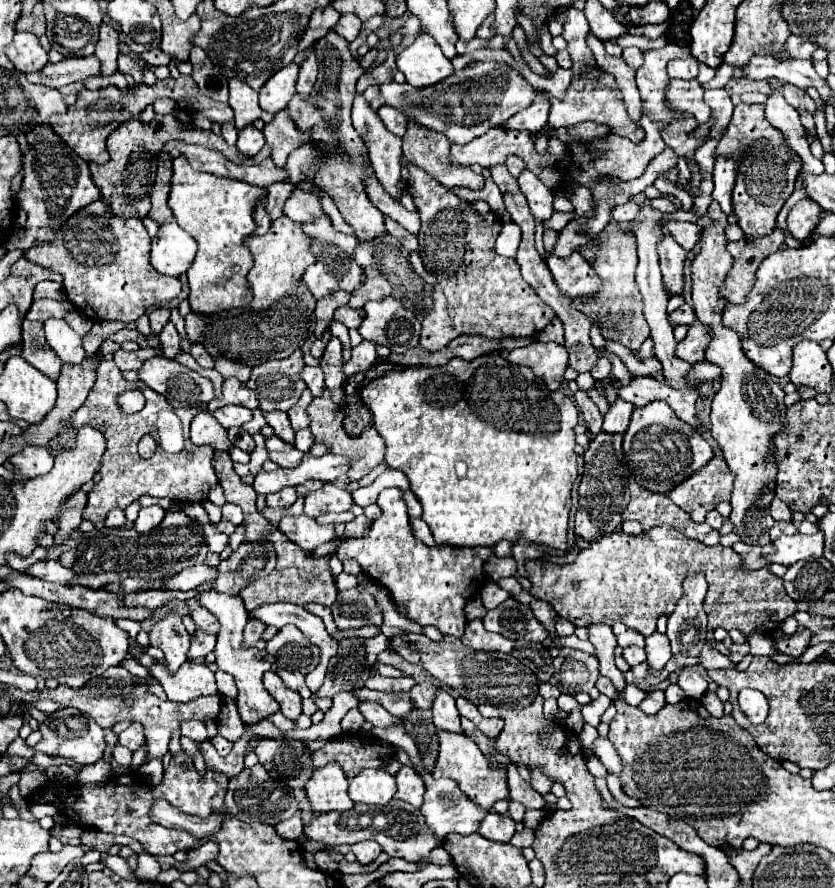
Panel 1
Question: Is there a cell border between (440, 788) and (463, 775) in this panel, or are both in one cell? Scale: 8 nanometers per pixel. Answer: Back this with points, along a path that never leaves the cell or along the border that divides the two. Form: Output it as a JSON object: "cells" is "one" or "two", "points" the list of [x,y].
{"cells":"two","points":[[431,772],[434,779],[453,779],[474,803],[492,811]]}

